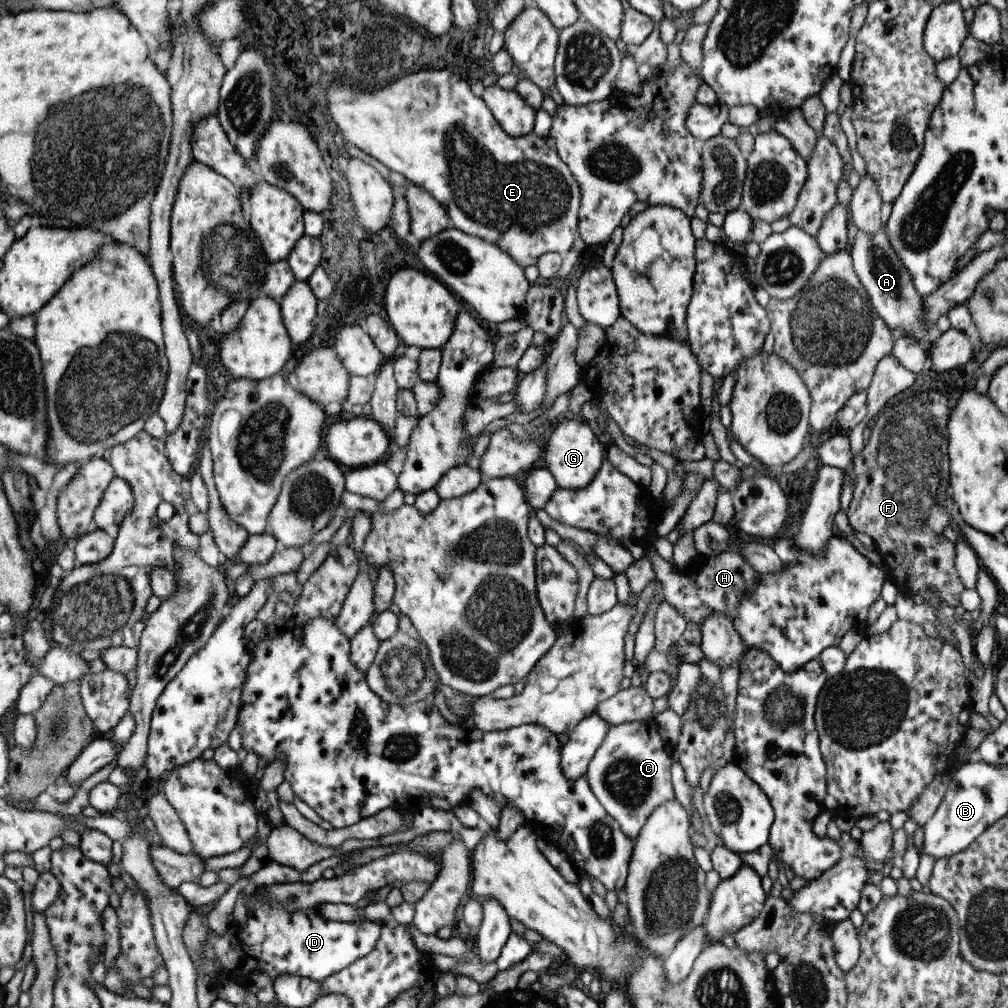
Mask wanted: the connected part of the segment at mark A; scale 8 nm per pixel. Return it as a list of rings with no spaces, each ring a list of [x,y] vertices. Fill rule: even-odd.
[[[884,229],[869,236],[858,230],[855,235],[855,241],[851,244],[849,250],[851,265],[854,273],[863,285],[867,293],[870,304],[873,305],[879,318],[894,332],[899,330],[903,336],[909,337],[923,346],[923,352],[928,354],[928,348],[935,340],[938,334],[934,326],[924,324],[922,320],[922,296],[915,290],[911,282],[910,274],[906,268],[903,268],[899,257],[891,249]]]

